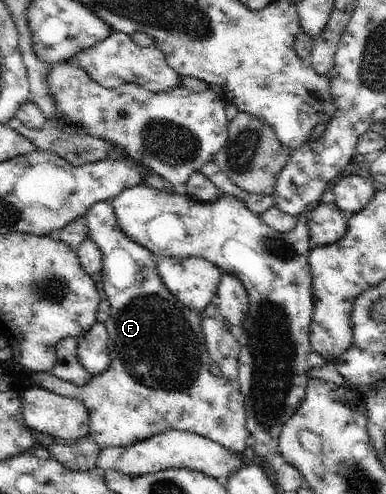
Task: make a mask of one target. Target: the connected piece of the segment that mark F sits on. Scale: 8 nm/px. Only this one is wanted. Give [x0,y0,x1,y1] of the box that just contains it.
[27,200,251,452]

